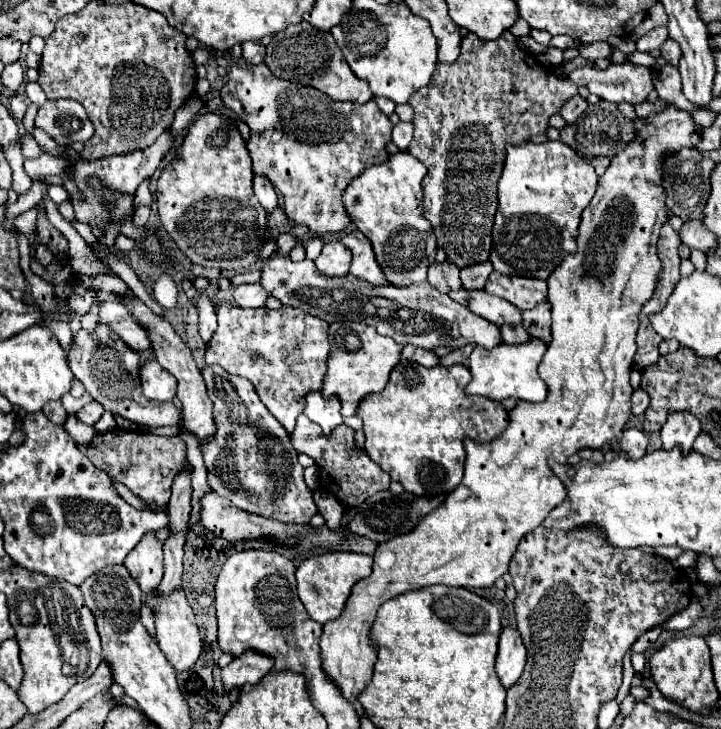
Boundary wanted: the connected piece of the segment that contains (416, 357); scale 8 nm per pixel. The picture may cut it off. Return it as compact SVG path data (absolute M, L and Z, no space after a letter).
M409 344L409 346L403 348L403 358L405 360L413 360L417 364L423 364L427 368L433 368L433 366L439 364L439 356L435 352L419 348L419 346L413 346L413 344Z

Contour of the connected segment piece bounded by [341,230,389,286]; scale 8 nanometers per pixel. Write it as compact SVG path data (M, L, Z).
M351 232L351 234L345 234L341 236L341 242L349 246L351 254L353 254L353 262L351 262L351 274L369 282L369 284L377 284L377 286L385 286L389 284L377 258L375 258L375 252L373 252L373 246L369 242L369 238L361 232Z

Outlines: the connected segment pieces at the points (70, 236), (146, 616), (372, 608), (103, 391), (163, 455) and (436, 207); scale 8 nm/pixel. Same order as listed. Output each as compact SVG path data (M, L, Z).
M46 193L42 201L47 206L47 218L49 222L67 238L69 242L69 256L71 256L71 266L73 266L73 272L79 272L79 274L89 274L89 276L99 276L99 274L112 275L112 271L97 260L93 248L79 236L79 232L73 228L71 222L67 222L61 212L57 210L57 206L53 204L48 193Z
M143 602L141 604L141 624L147 628L147 632L151 634L151 636L155 636L155 624L153 624L153 612L151 612L151 608L147 608L147 604Z
M667 106L663 112L659 114L653 114L649 116L649 124L637 134L637 138L627 144L627 148L623 152L619 152L607 172L599 178L599 186L597 186L597 192L591 200L591 204L583 210L583 216L581 216L581 226L579 226L579 234L577 234L577 254L569 254L565 256L565 260L557 266L557 270L549 276L547 280L547 286L549 286L549 300L551 300L551 312L553 312L553 340L539 364L539 374L541 378L547 382L549 386L549 396L545 402L539 402L539 404L533 404L533 402L524 402L519 400L517 406L509 412L509 428L503 432L503 436L499 436L495 442L489 442L489 444L473 444L471 440L465 440L465 452L467 452L467 458L465 458L465 476L463 476L463 488L457 488L449 494L449 498L441 504L441 508L437 508L437 512L429 512L429 516L425 516L425 520L421 520L421 524L417 524L417 528L413 532L407 532L405 536L397 536L389 542L383 542L379 544L377 550L391 550L395 554L395 562L391 568L383 570L379 564L373 566L373 574L369 578L363 578L359 580L355 586L353 586L353 592L341 612L341 616L329 624L323 624L323 634L321 634L321 662L323 662L323 672L325 676L341 690L343 698L353 704L361 690L367 686L367 682L371 680L371 672L373 672L373 664L377 660L377 646L373 644L371 640L371 626L375 622L375 616L377 616L377 610L383 602L403 594L403 592L409 592L409 590L419 590L419 588L425 588L425 586L433 586L433 584L445 584L445 586L463 586L463 588L489 588L495 584L495 580L503 578L505 572L509 572L509 562L511 562L511 556L515 554L521 538L535 530L537 526L541 526L541 522L549 516L549 512L553 508L557 508L565 496L567 496L567 486L561 484L561 480L557 476L553 476L553 470L549 468L547 460L549 458L555 458L557 462L567 462L569 456L573 456L575 452L583 450L583 448L601 448L605 442L615 442L617 438L621 438L623 434L623 428L625 424L631 420L631 394L633 394L633 388L629 384L629 374L631 374L631 366L633 366L633 356L637 352L637 342L635 342L635 336L637 336L637 330L639 330L639 312L643 308L643 304L649 300L649 296L653 294L653 284L657 284L657 272L661 270L661 262L659 262L659 256L657 256L657 238L659 238L659 228L661 224L667 220L667 206L665 206L665 192L663 192L663 186L661 186L661 158L665 152L673 152L673 150L679 150L683 146L695 146L699 142L699 128L693 124L689 112L683 112L683 110L677 110L673 106Z
M97 324L95 332L77 332L69 344L67 364L75 378L85 386L85 390L97 400L107 412L119 414L139 426L179 426L181 414L173 404L159 404L145 400L141 390L141 358L139 352L129 348L109 324Z
M115 428L105 434L97 434L87 450L87 458L101 470L105 470L113 482L123 482L133 494L137 494L153 510L157 504L163 508L171 496L171 484L177 470L187 462L185 442L179 436L157 436L151 432L135 432Z
M469 32L461 42L459 58L453 64L439 62L431 82L409 98L415 112L415 138L407 150L427 166L427 176L423 178L423 216L431 222L437 246L445 250L447 262L465 268L489 260L491 228L497 212L497 182L505 162L505 144L523 144L533 136L547 132L549 118L575 94L577 84L569 78L559 78L555 72L541 66L531 52L521 50L511 32L503 32L491 42L479 40Z

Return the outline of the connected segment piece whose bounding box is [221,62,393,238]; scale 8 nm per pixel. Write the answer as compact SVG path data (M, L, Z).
M237 62L233 66L227 84L221 88L221 100L249 126L251 132L247 148L253 158L253 170L265 176L273 184L273 188L279 190L279 194L283 196L287 218L295 224L305 224L311 230L311 234L321 238L327 234L341 234L343 230L347 230L351 224L351 216L347 214L341 196L347 184L357 174L361 174L369 166L387 160L385 144L391 142L393 124L379 110L375 100L369 100L369 104L337 102L309 86L299 86L275 78L269 72L269 68L265 68L265 64L251 66L245 62Z

